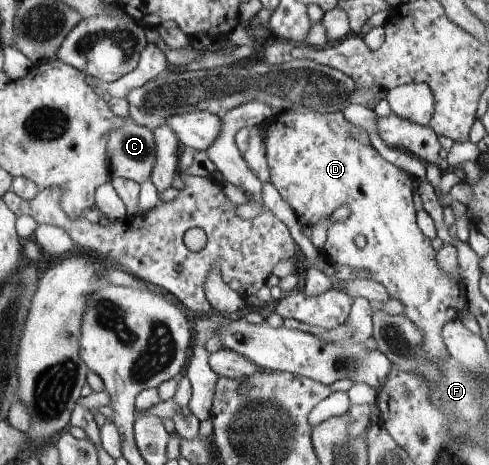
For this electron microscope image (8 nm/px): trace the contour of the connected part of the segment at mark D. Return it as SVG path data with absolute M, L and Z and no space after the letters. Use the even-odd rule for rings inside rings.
M341 110L308 111L299 113L287 111L267 122L268 131L265 140L266 158L270 168L271 182L280 196L293 208L297 220L302 226L317 226L322 220L333 216L341 206L350 209L350 215L343 224L333 224L328 230L328 242L323 252L329 262L363 268L370 271L369 278L383 285L390 298L396 298L403 304L403 312L422 332L422 351L432 363L443 363L447 356L441 330L446 322L453 321L457 312L467 304L463 302L465 294L446 275L436 263L437 251L429 244L427 237L415 224L415 208L411 200L411 182L400 168L381 158L375 148L351 138L351 122L343 116ZM362 234L366 245L361 249L355 244L355 236Z

